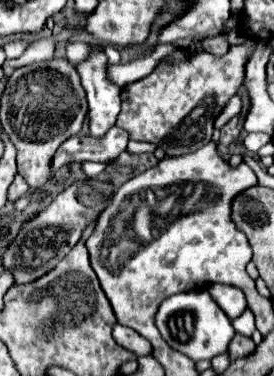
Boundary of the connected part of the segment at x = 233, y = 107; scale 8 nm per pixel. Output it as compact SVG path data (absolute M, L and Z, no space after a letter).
M233 96L221 113L214 120L214 127L221 129L230 119L238 115L242 108L242 100L239 96Z

